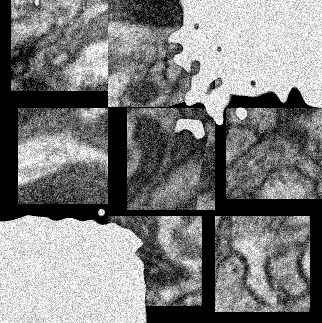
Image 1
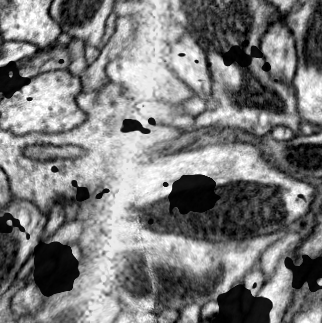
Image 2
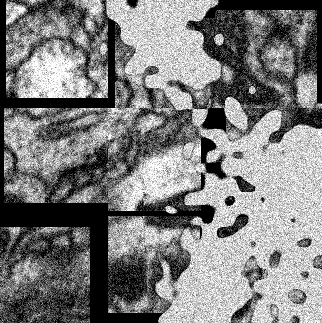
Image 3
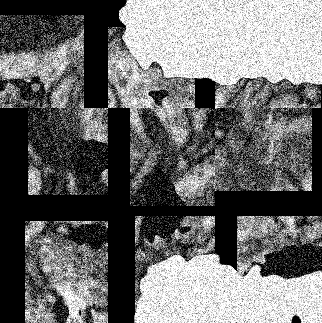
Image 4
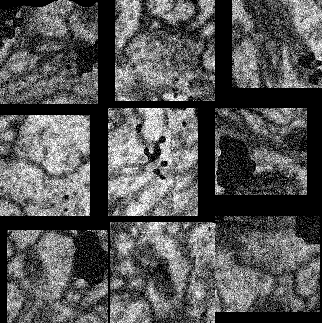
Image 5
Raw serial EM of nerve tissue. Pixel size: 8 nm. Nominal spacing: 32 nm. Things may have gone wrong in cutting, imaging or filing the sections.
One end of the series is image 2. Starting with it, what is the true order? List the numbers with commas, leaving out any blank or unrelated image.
2, 3, 1, 4, 5

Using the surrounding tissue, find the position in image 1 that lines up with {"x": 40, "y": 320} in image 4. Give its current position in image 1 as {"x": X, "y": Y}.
{"x": 229, "y": 285}

